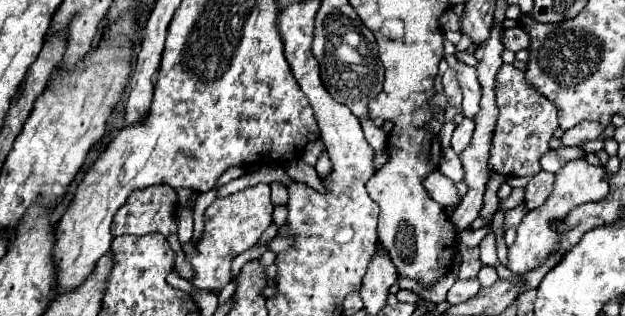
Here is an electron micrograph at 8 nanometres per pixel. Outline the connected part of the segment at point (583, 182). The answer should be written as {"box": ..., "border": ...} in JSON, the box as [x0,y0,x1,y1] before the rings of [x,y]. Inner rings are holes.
{"box":[508,158,608,274],"border":[[[584,158],[568,162],[556,174],[554,192],[546,198],[546,202],[540,208],[526,212],[524,220],[520,222],[516,230],[516,240],[508,250],[508,268],[516,274],[526,274],[530,270],[540,268],[546,262],[546,258],[550,258],[558,250],[560,234],[556,232],[556,224],[562,222],[562,218],[566,218],[566,214],[576,206],[586,202],[598,202],[606,198],[606,194],[608,194],[608,174],[602,166],[592,166]]]}

